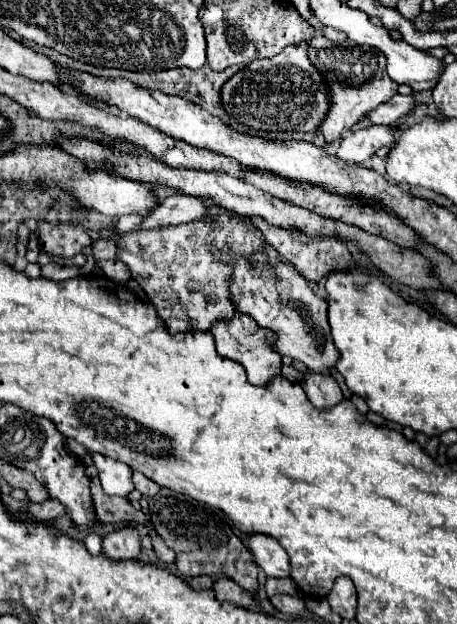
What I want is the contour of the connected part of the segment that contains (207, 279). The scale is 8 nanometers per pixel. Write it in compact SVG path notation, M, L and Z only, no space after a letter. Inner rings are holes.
M234 214L204 218L178 226L132 230L126 234L112 232L110 238L116 240L116 258L130 268L132 278L148 294L158 316L164 318L168 330L172 332L210 330L212 322L234 316L236 308L228 296L228 276L232 266L212 258L212 252L208 250L210 240L216 248L222 248L228 256L234 258L248 258L252 252L264 246L260 230Z

